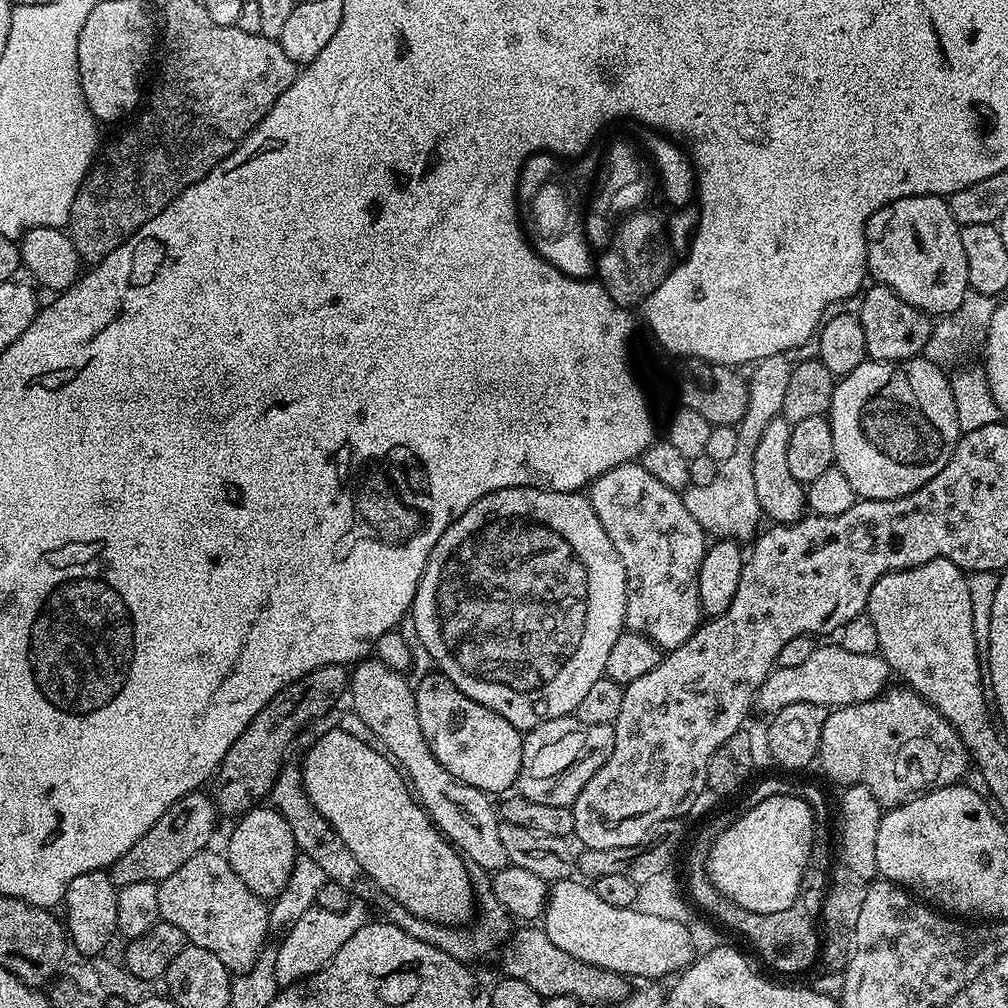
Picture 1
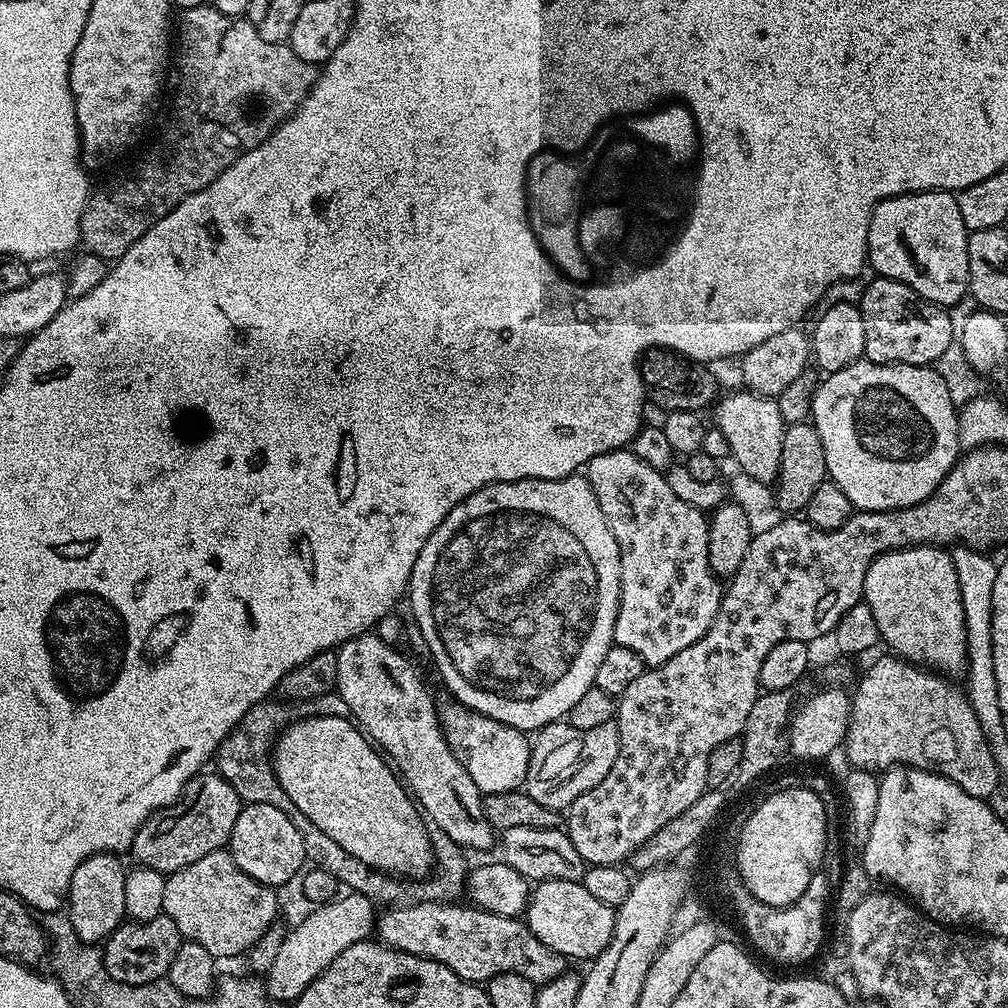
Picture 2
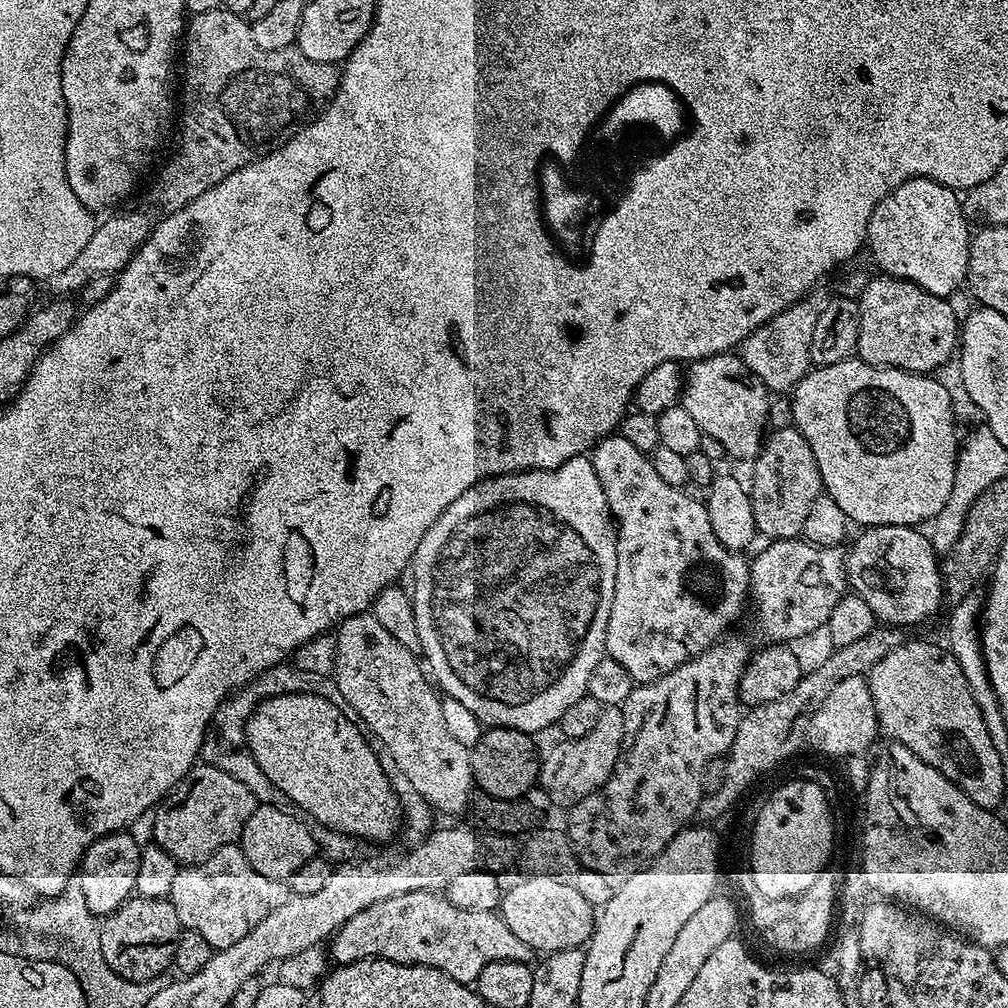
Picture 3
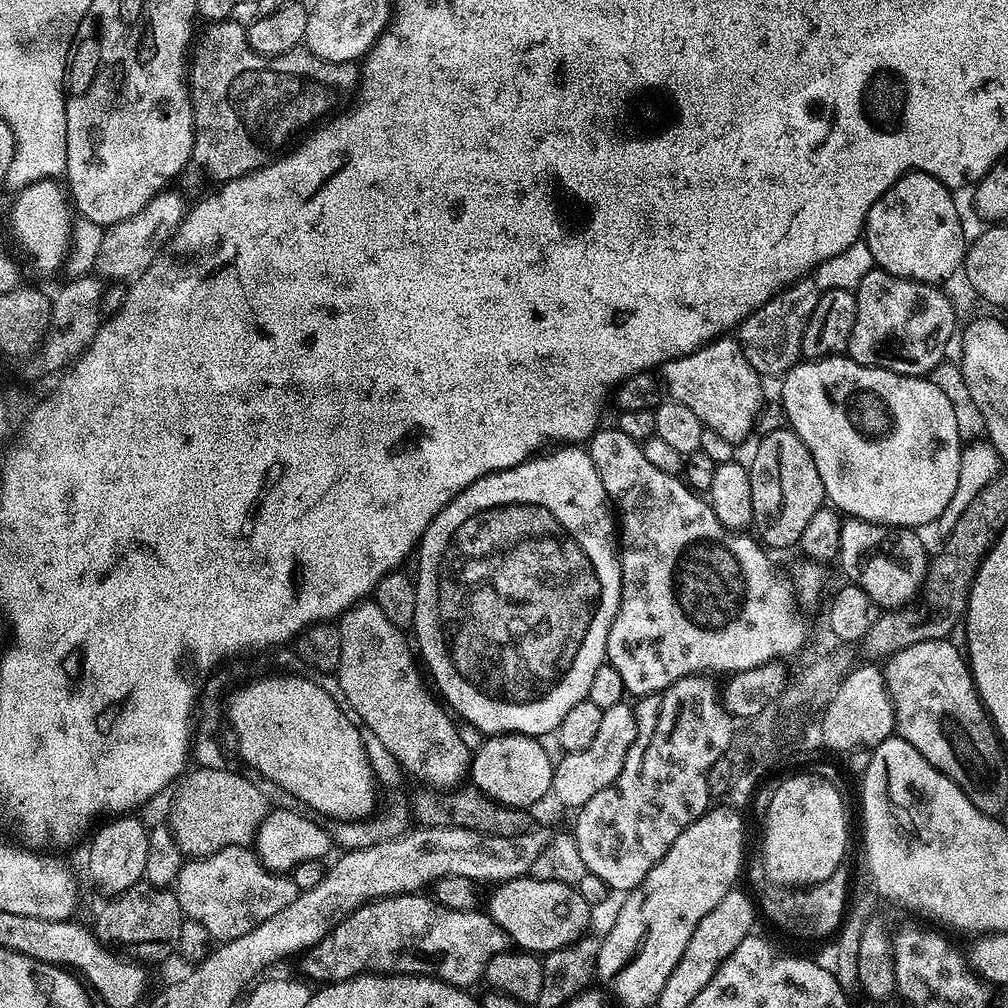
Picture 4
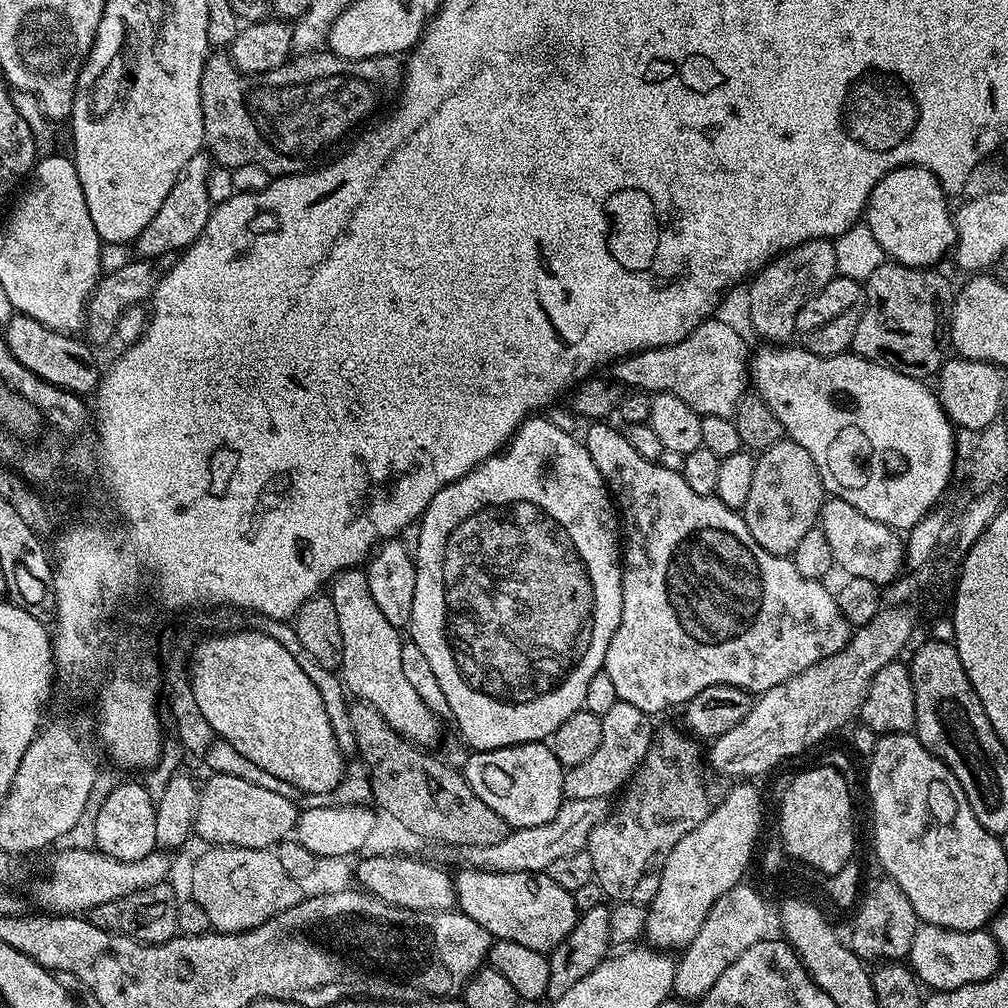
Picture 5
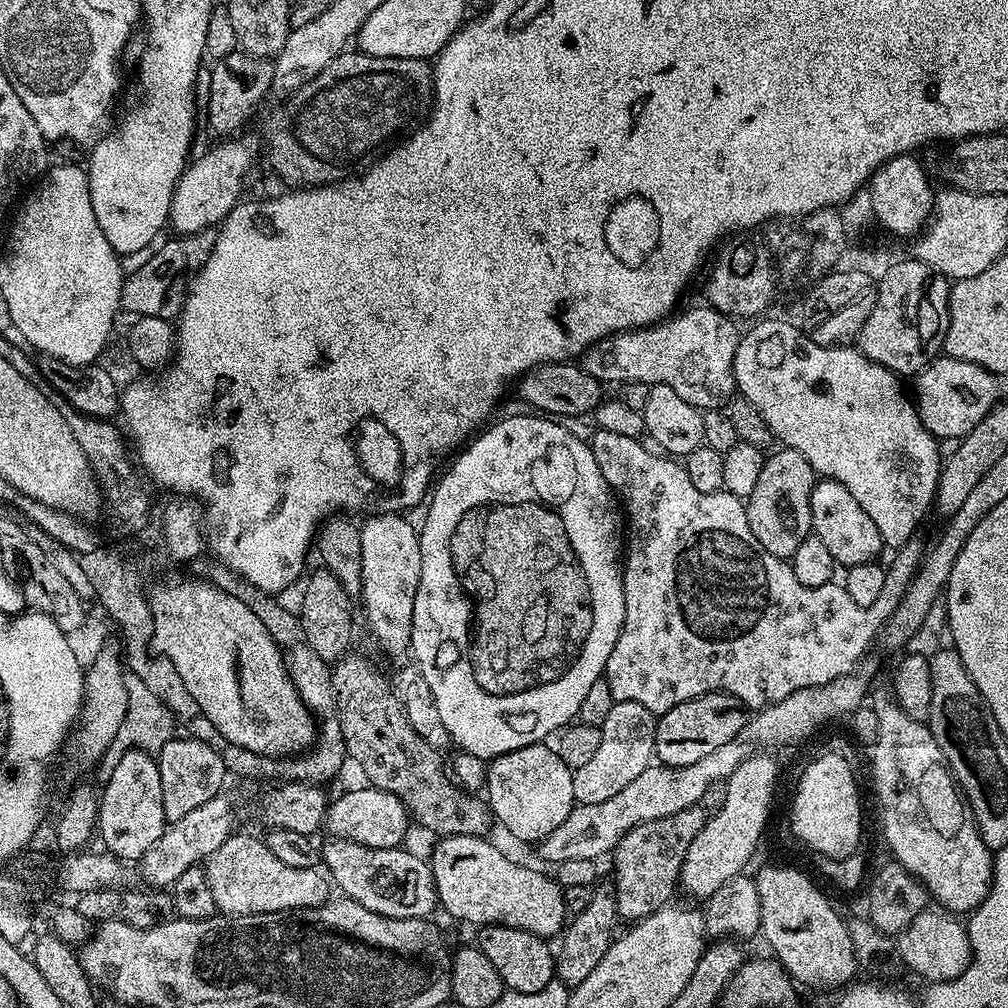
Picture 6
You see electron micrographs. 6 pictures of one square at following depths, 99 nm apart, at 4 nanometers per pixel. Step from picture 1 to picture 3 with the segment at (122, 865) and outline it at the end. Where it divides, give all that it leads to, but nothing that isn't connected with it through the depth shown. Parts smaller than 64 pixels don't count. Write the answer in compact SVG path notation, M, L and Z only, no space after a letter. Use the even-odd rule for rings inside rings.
M197 762L180 779L179 784L168 793L163 803L156 808L157 818L154 823L152 839L166 854L176 859L177 865L201 864L222 846L236 844L239 841L246 822L250 822L250 814L254 814L257 807L258 803L254 794L237 779L212 765Z

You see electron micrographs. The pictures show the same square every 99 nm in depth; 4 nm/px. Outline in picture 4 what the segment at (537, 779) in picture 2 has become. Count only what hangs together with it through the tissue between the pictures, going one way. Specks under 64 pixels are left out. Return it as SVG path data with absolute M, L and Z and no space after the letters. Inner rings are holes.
M621 702L618 706L604 709L602 714L602 727L598 735L586 750L565 752L555 761L552 769L551 795L556 796L560 804L565 804L571 810L579 810L598 790L606 790L622 774L622 766L626 762L626 754L630 754L630 746L634 746L634 738L638 734L636 725L636 708Z

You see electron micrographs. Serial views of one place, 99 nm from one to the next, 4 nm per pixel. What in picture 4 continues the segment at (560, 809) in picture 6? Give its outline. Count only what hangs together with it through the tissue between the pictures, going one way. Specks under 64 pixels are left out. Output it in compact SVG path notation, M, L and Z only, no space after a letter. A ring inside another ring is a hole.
M492 734L480 749L475 749L470 765L470 780L480 791L485 792L492 800L505 804L511 808L531 809L531 804L536 804L552 790L553 757L548 757L548 752L543 748L541 741L534 736L518 736L515 734Z

